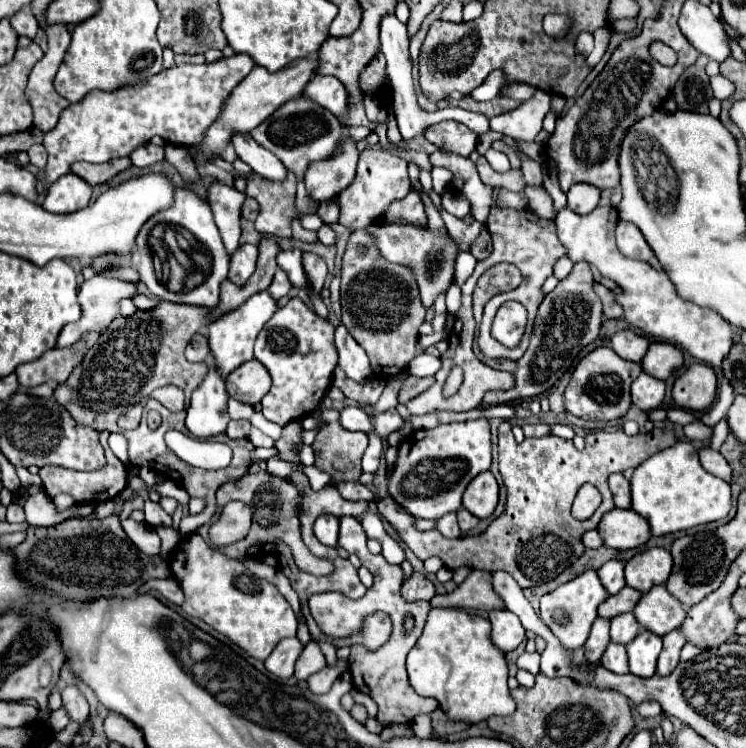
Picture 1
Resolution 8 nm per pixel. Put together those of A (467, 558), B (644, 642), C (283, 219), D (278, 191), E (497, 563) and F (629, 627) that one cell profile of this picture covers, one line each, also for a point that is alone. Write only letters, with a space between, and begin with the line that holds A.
A E
B
C D
F

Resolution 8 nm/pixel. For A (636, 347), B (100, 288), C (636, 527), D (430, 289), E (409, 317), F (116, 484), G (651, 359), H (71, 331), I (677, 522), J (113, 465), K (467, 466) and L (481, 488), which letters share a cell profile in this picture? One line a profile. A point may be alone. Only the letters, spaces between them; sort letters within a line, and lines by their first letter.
A
B H
C
D
E
F J
G
I
K
L

